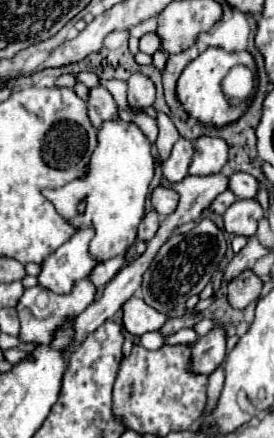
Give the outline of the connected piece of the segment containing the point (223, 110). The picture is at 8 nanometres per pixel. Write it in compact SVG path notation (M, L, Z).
M209 47L207 51L203 51L195 61L191 61L185 71L181 73L179 81L177 81L177 95L181 105L185 107L185 111L199 119L201 123L213 125L213 127L221 127L227 125L229 121L237 121L237 117L241 117L241 113L245 111L245 103L241 105L231 105L221 89L221 81L225 79L225 75L236 65L245 65L253 72L256 71L256 63L253 57L247 51L239 51L239 53L227 53L219 47Z

